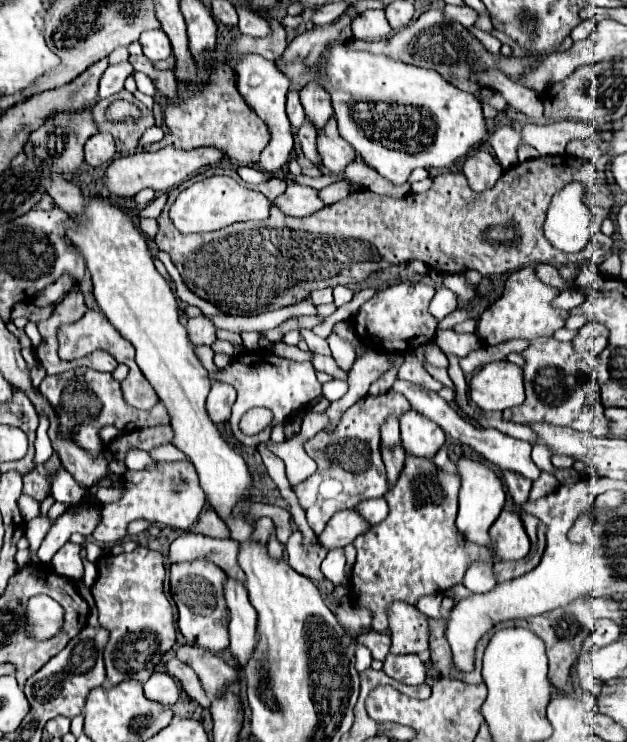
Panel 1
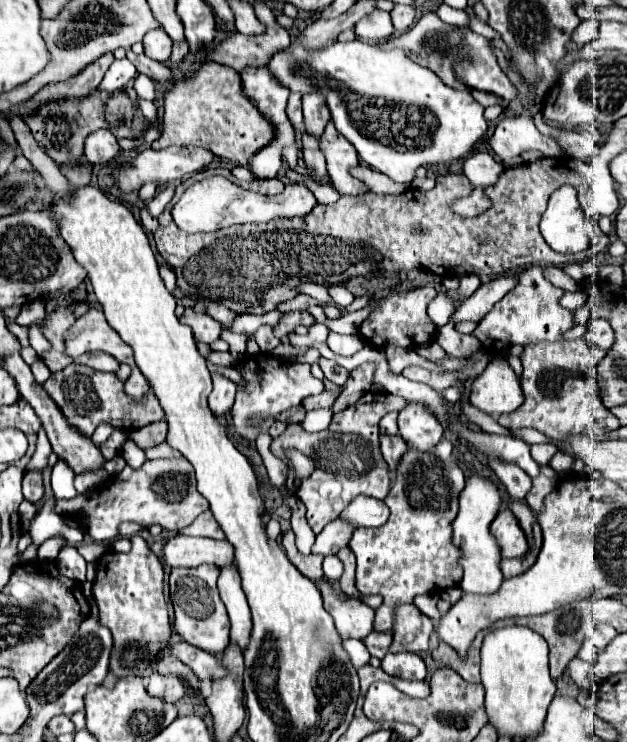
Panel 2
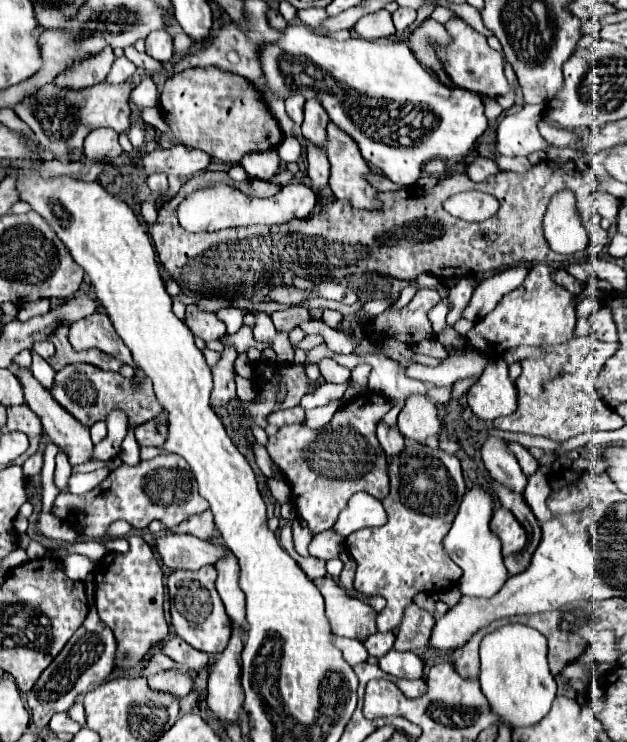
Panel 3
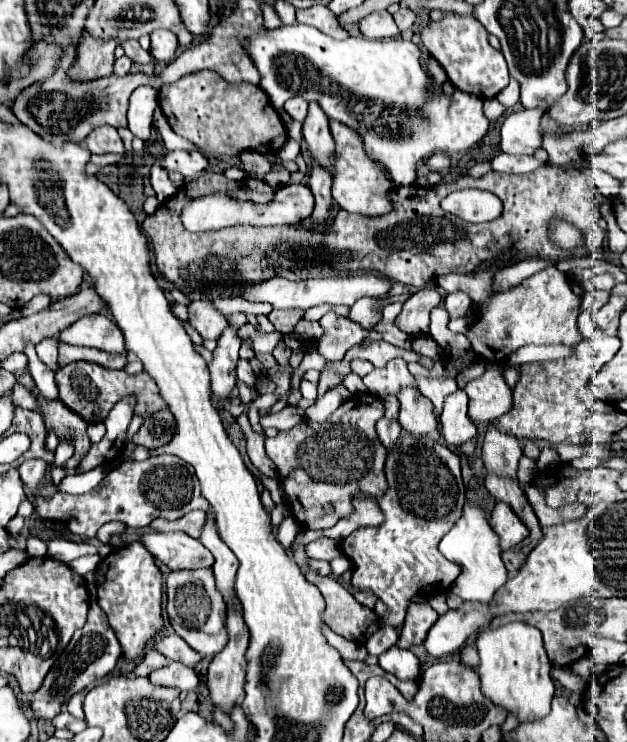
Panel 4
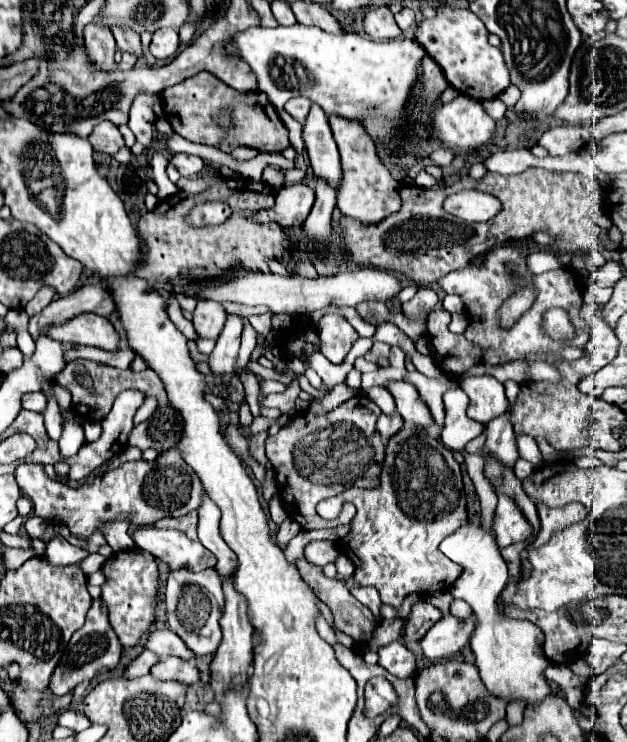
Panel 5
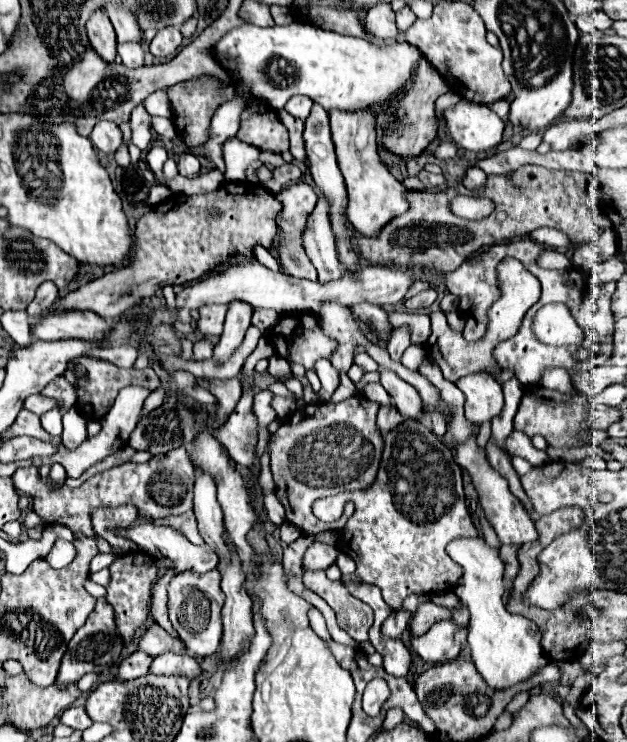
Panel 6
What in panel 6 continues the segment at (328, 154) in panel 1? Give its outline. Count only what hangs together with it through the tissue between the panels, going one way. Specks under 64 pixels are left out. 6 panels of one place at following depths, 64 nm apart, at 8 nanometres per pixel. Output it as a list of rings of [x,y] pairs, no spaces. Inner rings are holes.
[[[330,110],[330,128],[332,128],[332,140],[336,146],[340,170],[346,182],[348,222],[364,236],[376,236],[386,222],[408,210],[408,202],[404,198],[406,188],[380,162],[380,156],[376,152],[378,148],[376,122],[370,112],[348,114],[348,112]]]

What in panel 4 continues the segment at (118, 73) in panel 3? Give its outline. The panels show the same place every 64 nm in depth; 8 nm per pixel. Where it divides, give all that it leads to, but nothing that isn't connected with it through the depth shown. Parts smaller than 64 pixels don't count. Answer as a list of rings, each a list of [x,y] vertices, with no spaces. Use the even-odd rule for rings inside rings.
[[[122,56],[122,58],[116,58],[116,62],[114,62],[114,76],[126,76],[126,74],[130,74],[132,72],[132,66],[134,66],[134,62],[128,58],[128,56]]]

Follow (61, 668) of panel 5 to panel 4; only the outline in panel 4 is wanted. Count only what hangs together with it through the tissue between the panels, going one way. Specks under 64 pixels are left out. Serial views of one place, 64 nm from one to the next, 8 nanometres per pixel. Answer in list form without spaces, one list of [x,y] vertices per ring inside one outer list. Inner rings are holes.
[[[92,602],[84,628],[76,630],[70,644],[64,648],[60,658],[54,662],[50,672],[44,676],[42,686],[28,696],[28,704],[30,704],[32,712],[34,712],[34,716],[38,720],[42,720],[42,718],[52,718],[52,716],[60,714],[62,706],[68,704],[68,700],[74,694],[88,688],[94,680],[104,678],[106,674],[110,674],[114,670],[120,654],[122,654],[120,644],[118,644],[112,628],[108,626],[108,622],[104,618],[104,612],[98,608],[96,602]]]

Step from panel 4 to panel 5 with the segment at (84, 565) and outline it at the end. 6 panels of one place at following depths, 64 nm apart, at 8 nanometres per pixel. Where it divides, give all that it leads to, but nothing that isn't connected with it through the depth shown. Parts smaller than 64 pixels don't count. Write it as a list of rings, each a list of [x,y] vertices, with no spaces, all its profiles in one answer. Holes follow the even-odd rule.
[[[90,554],[90,556],[86,556],[86,558],[80,562],[80,568],[82,568],[84,574],[92,574],[92,572],[98,572],[104,562],[106,562],[104,556],[100,556],[100,554]]]

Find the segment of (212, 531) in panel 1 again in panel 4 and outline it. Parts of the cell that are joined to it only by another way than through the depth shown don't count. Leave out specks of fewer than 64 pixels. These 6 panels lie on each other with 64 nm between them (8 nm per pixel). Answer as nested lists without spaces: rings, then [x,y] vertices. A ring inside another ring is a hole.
[[[192,510],[192,514],[186,514],[184,518],[176,522],[164,522],[164,520],[154,520],[150,528],[154,532],[186,532],[192,538],[200,538],[202,526],[206,524],[208,514],[202,510]]]

